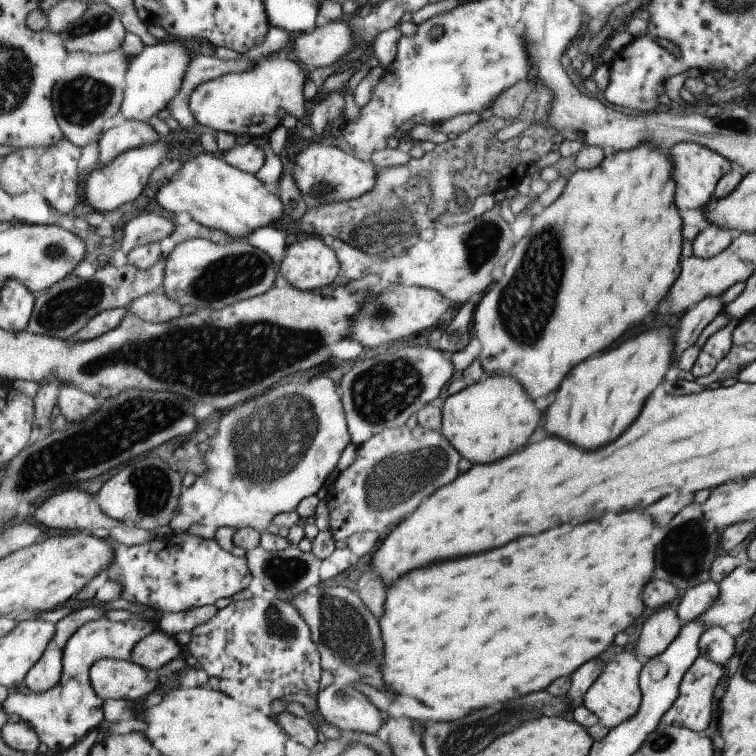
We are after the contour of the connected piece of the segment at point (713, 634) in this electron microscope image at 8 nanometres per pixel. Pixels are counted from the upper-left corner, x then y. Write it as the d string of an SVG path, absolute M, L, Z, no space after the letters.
M710 626L700 636L698 648L702 658L725 665L734 656L736 640L722 626Z

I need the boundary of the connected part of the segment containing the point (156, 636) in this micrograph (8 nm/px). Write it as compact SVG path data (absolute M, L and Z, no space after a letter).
M152 632L145 636L132 650L129 660L144 666L146 670L158 670L168 662L176 660L182 652L182 645L165 632Z

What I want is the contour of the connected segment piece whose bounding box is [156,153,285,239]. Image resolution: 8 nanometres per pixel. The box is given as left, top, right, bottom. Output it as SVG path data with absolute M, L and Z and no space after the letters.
M203 153L181 164L178 177L158 190L158 204L174 214L190 214L196 222L218 229L234 239L245 239L262 227L284 218L284 204L279 196L266 189L256 175L244 172L224 159Z

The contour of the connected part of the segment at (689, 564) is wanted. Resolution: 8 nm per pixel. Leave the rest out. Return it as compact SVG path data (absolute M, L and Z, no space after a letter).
M690 504L680 510L668 526L662 526L656 536L656 554L654 554L655 578L674 584L680 593L710 581L710 570L722 544L722 532L708 530L706 514L700 512L698 504Z

